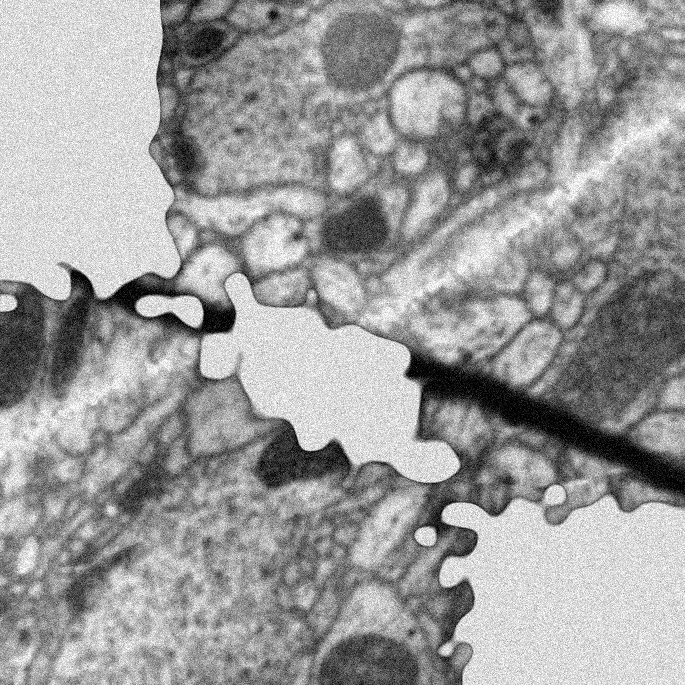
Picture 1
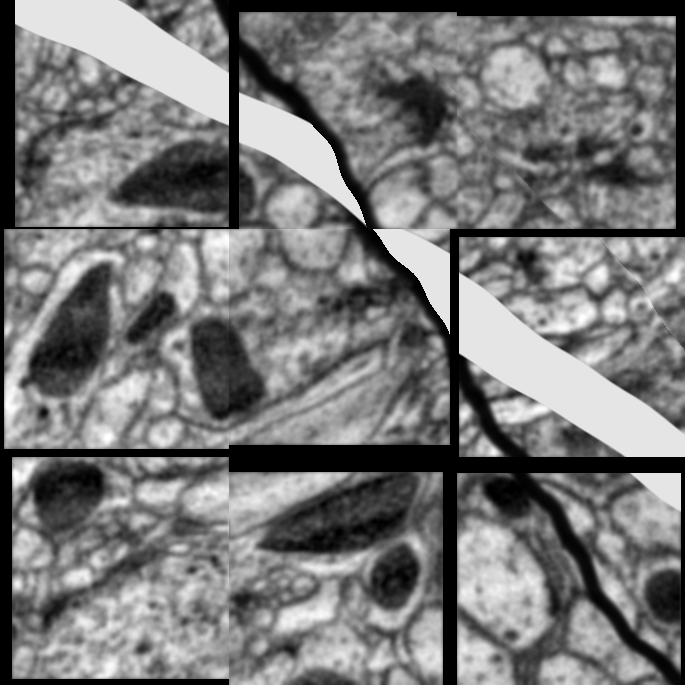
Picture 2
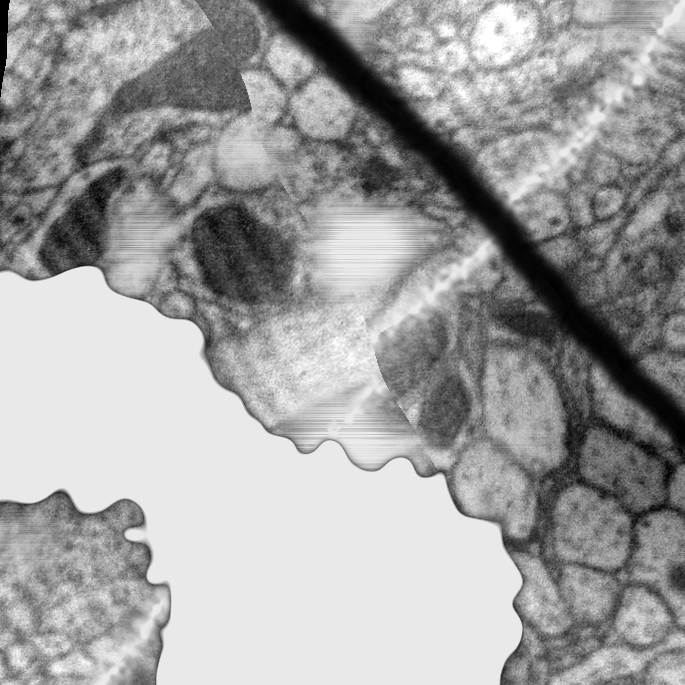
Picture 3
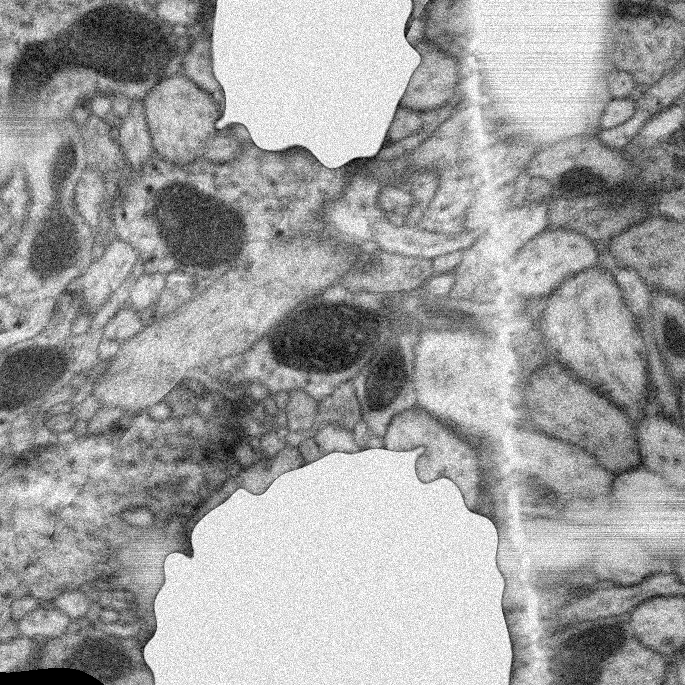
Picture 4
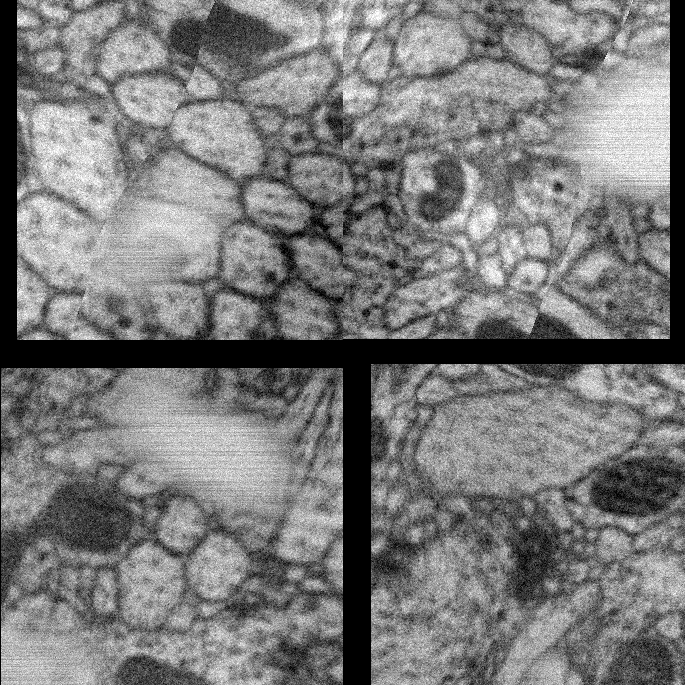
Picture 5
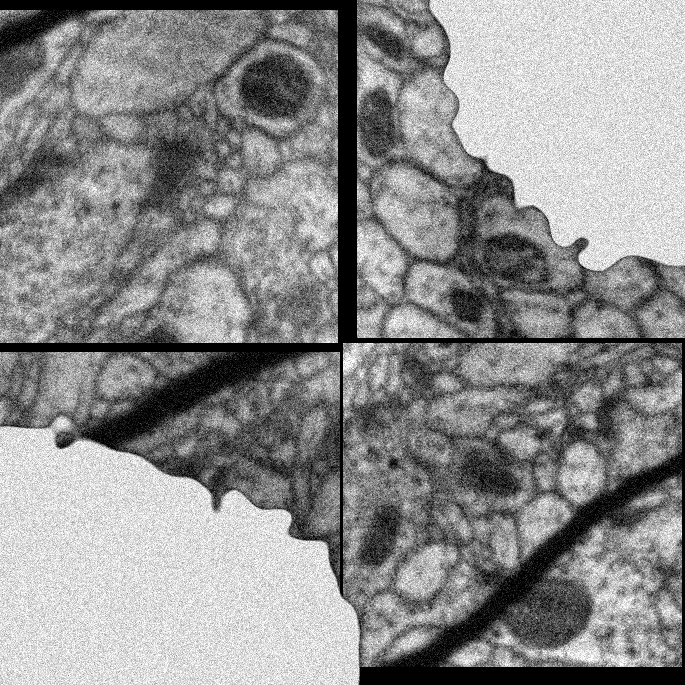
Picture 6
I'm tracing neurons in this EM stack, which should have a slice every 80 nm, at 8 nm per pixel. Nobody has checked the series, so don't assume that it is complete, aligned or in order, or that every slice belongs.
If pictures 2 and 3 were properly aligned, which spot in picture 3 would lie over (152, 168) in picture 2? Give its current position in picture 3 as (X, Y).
(176, 63)

